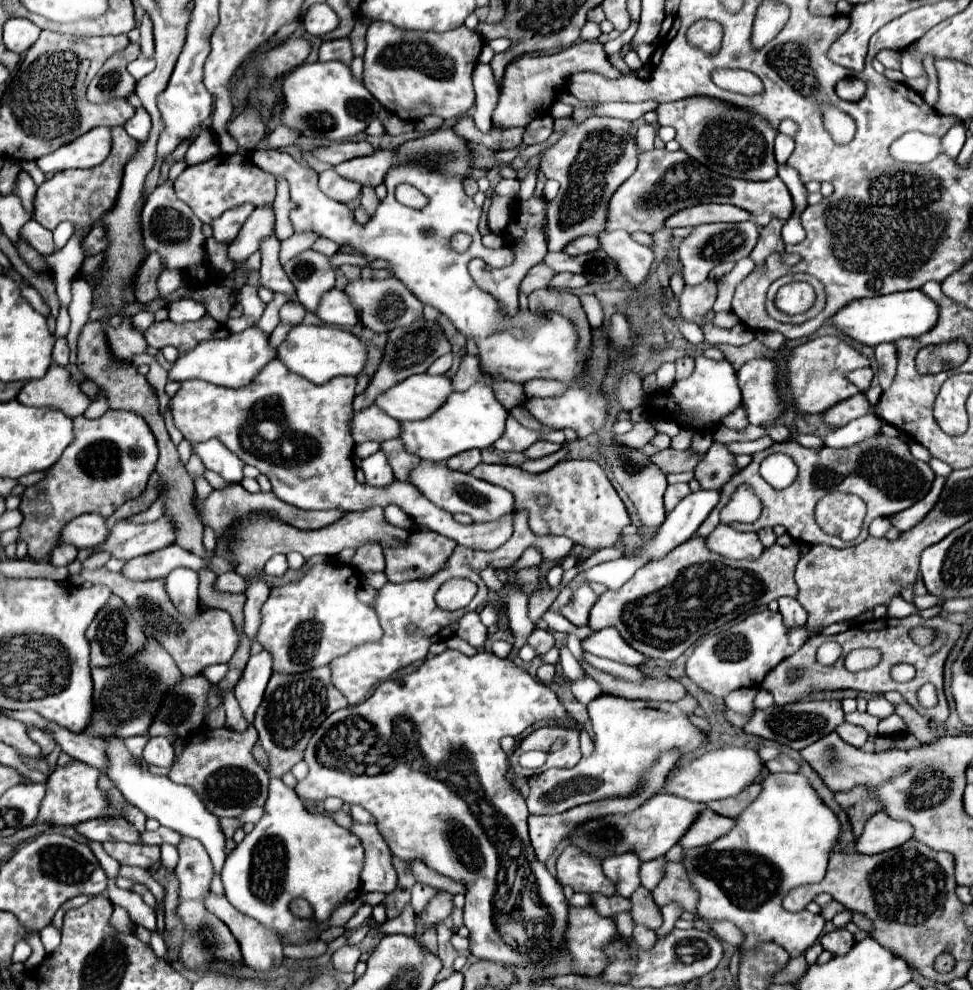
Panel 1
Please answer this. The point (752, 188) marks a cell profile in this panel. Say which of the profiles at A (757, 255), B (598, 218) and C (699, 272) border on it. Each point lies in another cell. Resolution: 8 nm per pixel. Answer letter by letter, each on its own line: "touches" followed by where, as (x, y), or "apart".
A: touches (771, 222)
B: touches (619, 187)
C: touches (756, 223)

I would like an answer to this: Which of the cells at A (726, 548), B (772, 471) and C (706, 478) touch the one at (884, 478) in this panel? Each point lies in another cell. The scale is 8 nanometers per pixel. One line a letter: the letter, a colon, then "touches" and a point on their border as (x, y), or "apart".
A: touches (742, 531)
B: touches (768, 482)
C: touches (729, 479)

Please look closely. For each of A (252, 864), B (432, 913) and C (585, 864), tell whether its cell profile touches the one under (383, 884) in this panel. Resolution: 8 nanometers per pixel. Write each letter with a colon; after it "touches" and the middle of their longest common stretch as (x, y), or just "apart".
A: touches (362, 858)
B: apart
C: apart

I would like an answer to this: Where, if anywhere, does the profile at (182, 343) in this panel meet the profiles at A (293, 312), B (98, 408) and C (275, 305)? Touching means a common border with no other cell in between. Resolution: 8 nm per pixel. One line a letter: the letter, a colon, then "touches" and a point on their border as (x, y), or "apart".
A: apart
B: apart
C: apart

